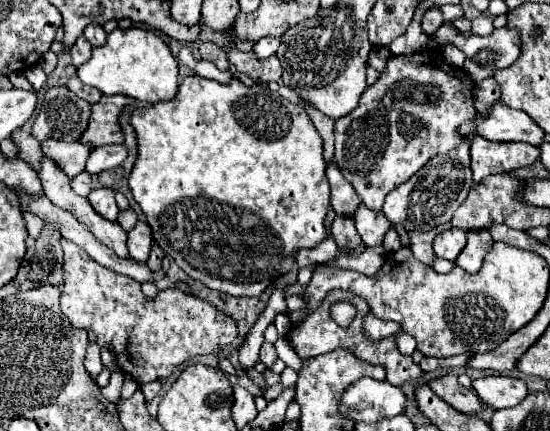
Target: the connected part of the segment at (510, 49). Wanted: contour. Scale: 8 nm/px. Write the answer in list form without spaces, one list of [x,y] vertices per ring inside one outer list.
[[[497,28],[491,36],[461,36],[456,30],[437,30],[435,36],[440,45],[454,44],[465,54],[463,70],[475,82],[489,78],[495,70],[507,68],[519,56],[521,38],[515,30]]]

